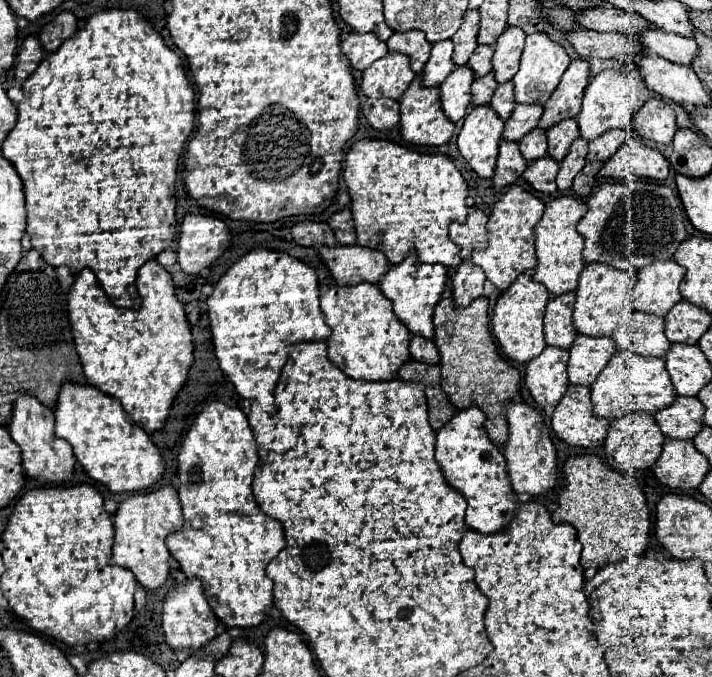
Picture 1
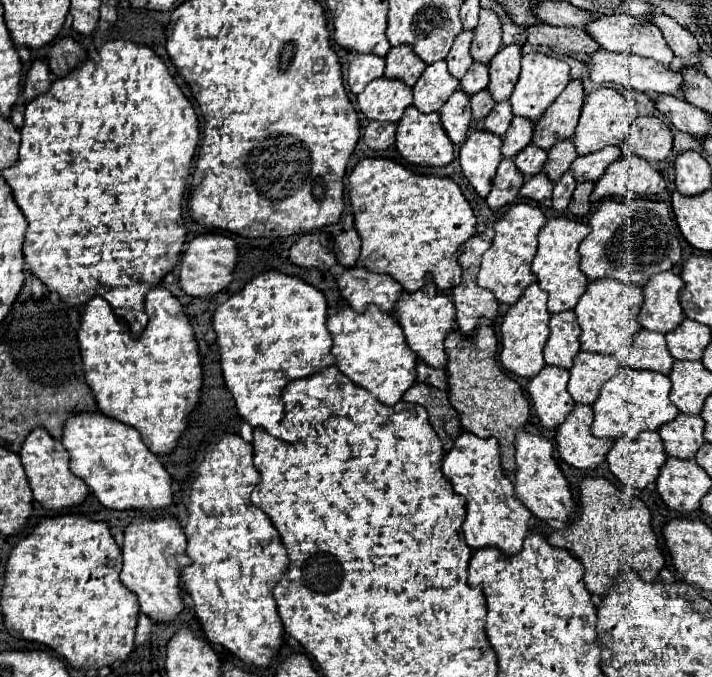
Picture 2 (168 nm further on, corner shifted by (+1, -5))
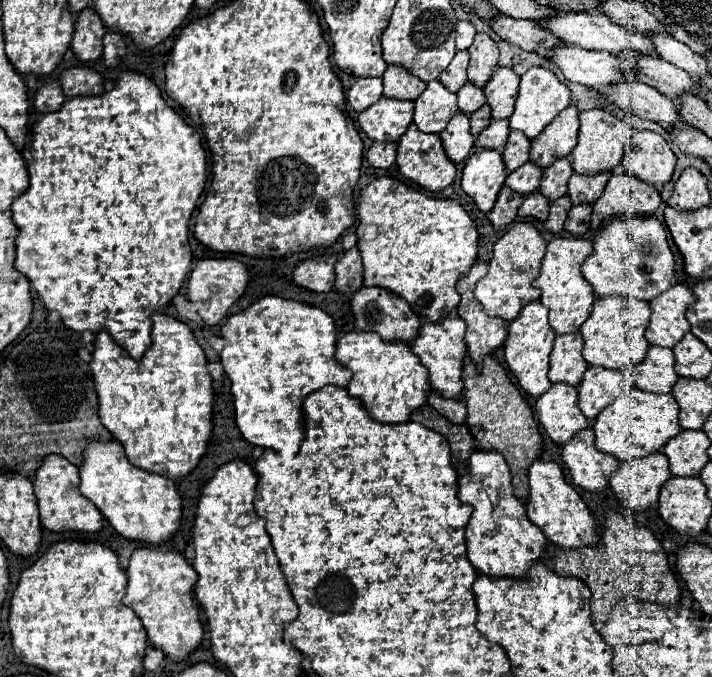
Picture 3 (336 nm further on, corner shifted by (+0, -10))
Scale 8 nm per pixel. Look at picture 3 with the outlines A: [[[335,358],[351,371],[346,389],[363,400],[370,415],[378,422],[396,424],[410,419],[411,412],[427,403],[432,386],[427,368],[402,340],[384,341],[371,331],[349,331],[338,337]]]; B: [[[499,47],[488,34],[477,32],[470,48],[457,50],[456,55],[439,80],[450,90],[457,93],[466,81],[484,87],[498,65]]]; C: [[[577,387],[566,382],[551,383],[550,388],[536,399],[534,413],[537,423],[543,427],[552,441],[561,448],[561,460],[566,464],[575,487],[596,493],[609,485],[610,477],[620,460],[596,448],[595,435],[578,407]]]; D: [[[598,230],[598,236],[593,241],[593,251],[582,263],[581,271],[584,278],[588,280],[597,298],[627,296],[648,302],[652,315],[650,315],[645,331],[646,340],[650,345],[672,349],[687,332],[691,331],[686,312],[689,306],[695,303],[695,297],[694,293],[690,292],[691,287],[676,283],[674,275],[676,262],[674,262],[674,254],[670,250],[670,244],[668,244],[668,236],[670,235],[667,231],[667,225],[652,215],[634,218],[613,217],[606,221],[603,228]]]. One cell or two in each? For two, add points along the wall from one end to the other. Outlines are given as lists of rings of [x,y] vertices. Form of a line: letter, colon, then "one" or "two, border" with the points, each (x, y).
A: one
B: two, border (467, 49), (469, 60), (466, 67), (466, 77), (468, 80)
C: two, border (589, 426), (580, 429), (560, 447)
D: two, border (675, 282), (661, 292), (647, 301)

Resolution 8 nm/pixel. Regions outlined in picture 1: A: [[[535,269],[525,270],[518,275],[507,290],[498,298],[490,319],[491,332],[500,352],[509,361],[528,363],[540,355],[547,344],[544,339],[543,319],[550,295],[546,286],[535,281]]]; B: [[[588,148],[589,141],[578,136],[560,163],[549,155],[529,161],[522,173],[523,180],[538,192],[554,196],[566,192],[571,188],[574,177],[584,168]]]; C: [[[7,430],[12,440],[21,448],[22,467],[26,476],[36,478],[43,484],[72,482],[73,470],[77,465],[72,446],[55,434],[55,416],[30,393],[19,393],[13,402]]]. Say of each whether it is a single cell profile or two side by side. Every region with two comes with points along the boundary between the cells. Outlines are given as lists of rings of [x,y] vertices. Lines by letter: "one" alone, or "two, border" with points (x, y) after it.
A: one
B: two, border (559, 163), (555, 176), (555, 183), (559, 192)
C: one

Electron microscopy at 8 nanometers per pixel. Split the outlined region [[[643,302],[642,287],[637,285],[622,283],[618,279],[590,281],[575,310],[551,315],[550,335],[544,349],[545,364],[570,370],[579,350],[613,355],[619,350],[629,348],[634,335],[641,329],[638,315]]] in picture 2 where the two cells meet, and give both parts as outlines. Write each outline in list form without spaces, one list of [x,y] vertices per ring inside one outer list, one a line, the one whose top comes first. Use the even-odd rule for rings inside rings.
[[[618,279],[590,281],[574,310],[580,326],[580,350],[613,355],[619,350],[629,348],[634,335],[641,329],[638,315],[643,302],[642,287],[637,285],[622,283]]]
[[[570,310],[551,315],[549,327],[550,335],[544,349],[545,364],[570,370],[581,345],[576,313]]]

